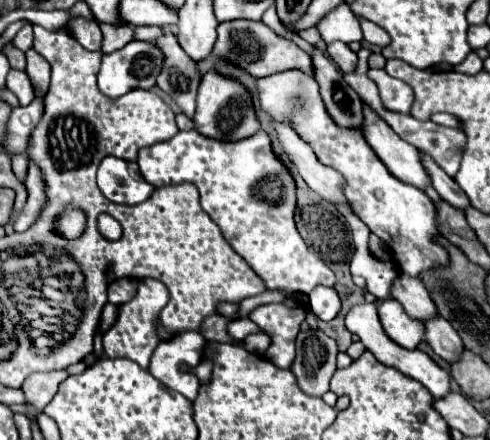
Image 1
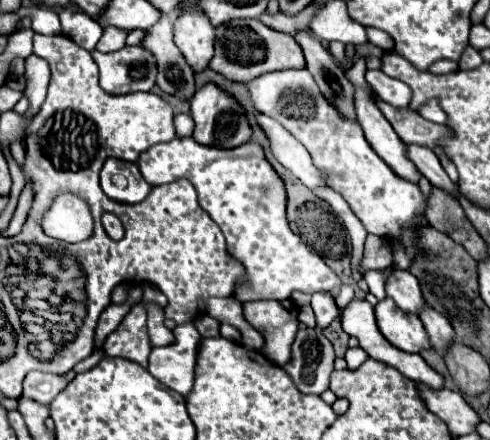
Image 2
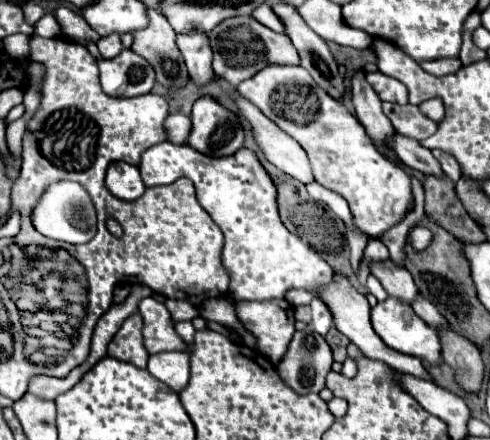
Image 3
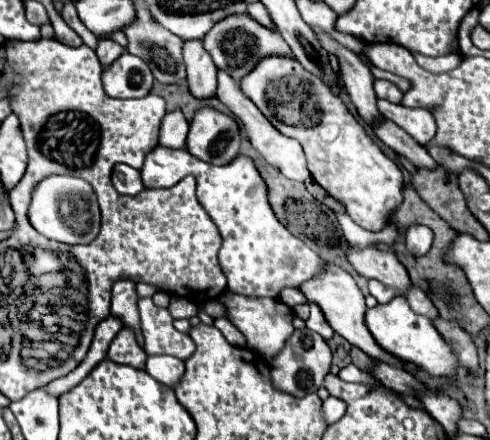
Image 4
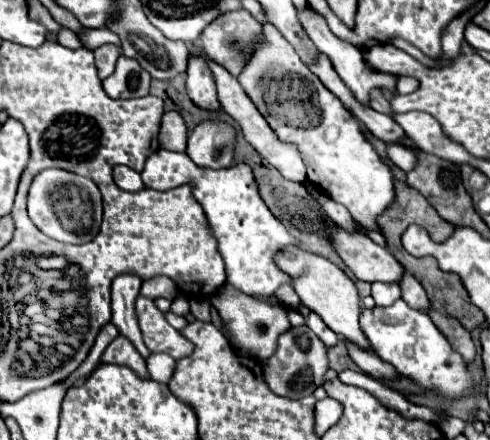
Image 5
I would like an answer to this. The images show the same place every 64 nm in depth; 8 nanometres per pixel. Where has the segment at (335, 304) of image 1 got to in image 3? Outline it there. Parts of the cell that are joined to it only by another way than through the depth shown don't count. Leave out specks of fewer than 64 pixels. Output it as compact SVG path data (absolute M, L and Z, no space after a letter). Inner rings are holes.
M318 294L312 298L310 306L312 306L312 330L324 336L332 326L332 314L328 312L328 306L324 304L324 300L320 300Z

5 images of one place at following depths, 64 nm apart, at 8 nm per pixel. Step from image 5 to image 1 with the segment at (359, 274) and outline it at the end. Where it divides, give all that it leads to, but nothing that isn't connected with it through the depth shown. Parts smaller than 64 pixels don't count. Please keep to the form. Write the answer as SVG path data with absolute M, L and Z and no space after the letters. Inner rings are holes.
M400 274L392 284L392 298L396 298L404 306L410 318L422 324L426 324L432 316L438 316L436 304L420 280Z

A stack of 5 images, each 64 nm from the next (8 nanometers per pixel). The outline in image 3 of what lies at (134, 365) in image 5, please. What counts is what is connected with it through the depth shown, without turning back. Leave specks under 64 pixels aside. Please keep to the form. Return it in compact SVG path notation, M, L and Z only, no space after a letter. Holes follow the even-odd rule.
M138 312L128 316L128 320L124 320L120 330L114 334L112 342L108 344L108 356L136 364L138 368L146 368L150 354L144 348L142 328L144 328L144 320Z

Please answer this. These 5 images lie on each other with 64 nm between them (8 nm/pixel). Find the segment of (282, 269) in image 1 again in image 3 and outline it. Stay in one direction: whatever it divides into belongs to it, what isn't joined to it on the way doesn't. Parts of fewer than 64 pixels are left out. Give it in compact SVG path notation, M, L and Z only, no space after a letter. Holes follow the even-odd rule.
M160 142L152 148L148 148L142 154L142 160L138 164L142 180L146 186L162 186L172 184L174 180L186 176L194 182L196 194L200 194L200 206L210 214L210 218L218 224L218 228L224 234L224 250L222 260L226 270L230 272L230 294L234 300L274 300L284 298L288 290L302 288L308 292L316 292L324 286L328 286L334 280L334 270L316 254L310 246L304 246L304 242L288 232L280 220L278 214L278 192L272 184L266 168L260 164L256 152L248 148L240 148L232 156L204 156L202 152L196 152L188 144L174 144L174 142Z

